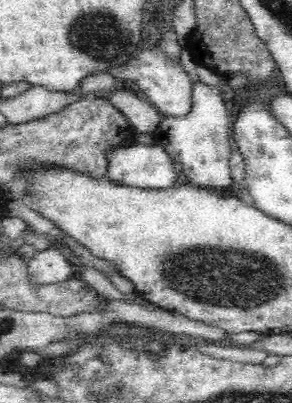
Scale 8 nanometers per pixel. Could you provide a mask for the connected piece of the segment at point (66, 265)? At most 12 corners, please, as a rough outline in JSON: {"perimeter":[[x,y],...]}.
{"perimeter":[[60,246],[28,262],[33,285],[66,282],[76,273]]}

